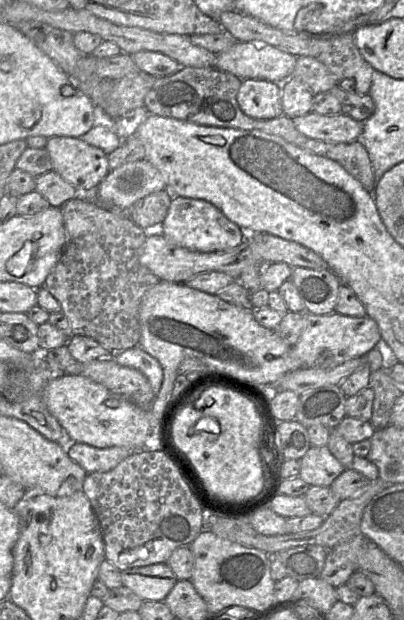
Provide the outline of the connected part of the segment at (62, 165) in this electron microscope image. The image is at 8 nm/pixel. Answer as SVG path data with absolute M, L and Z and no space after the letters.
M51 137L44 148L50 156L52 170L78 190L77 197L96 201L96 188L109 173L108 155L102 149L74 137Z

